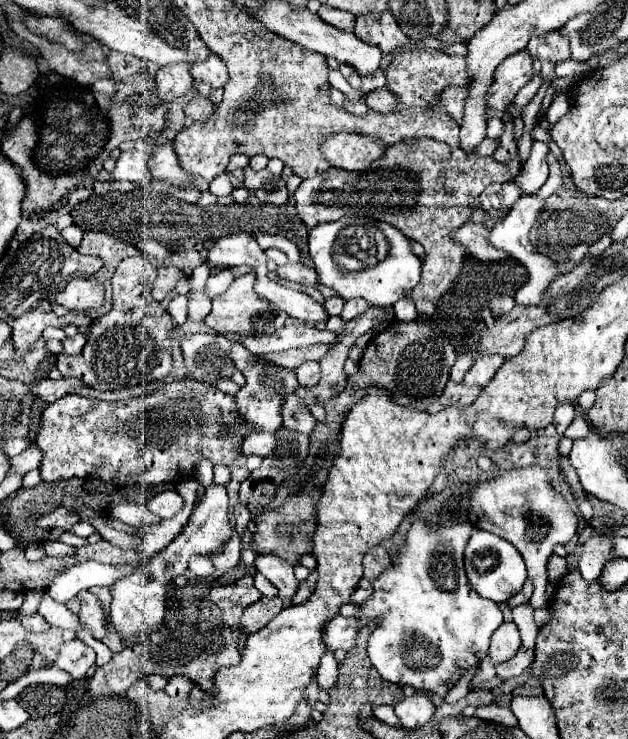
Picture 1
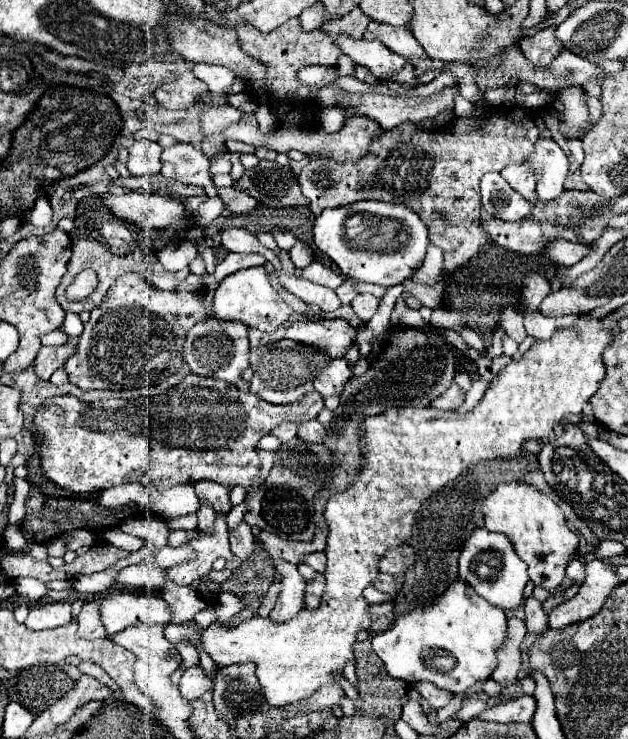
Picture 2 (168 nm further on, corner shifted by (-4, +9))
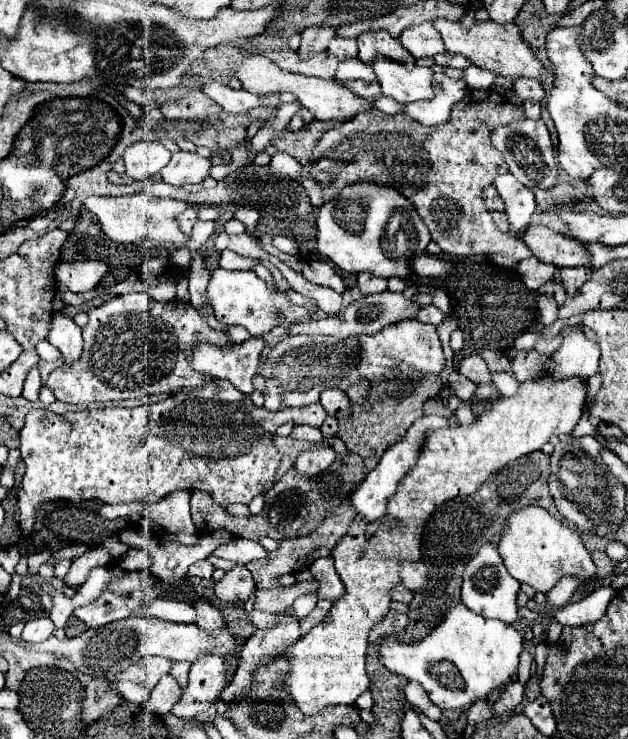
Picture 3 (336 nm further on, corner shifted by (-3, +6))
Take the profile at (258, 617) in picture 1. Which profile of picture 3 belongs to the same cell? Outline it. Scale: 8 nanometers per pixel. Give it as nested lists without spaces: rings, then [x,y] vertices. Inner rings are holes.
[[[298,582],[290,588],[280,588],[280,590],[258,590],[254,608],[276,614],[290,608],[298,596],[312,594],[316,590],[318,590],[318,582]]]

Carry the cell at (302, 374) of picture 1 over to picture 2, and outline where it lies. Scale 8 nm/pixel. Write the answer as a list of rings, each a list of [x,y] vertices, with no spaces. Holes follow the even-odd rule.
[[[329,359],[327,365],[321,367],[321,371],[313,377],[313,385],[323,397],[329,397],[341,393],[343,385],[349,381],[351,375],[353,375],[353,363],[345,359]]]

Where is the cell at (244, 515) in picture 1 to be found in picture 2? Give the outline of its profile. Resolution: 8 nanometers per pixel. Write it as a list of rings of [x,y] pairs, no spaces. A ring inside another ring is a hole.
[[[241,521],[231,533],[229,533],[229,541],[231,541],[231,551],[233,555],[241,557],[243,561],[249,561],[251,555],[253,555],[253,549],[255,549],[255,537],[251,533],[251,527]]]

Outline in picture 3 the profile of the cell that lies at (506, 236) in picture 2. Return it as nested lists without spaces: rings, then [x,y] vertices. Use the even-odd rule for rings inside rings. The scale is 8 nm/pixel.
[[[530,226],[524,232],[524,242],[530,246],[534,256],[542,262],[550,262],[558,268],[566,266],[586,266],[592,268],[590,256],[582,242],[572,238],[564,238],[562,234],[544,228],[544,226]]]

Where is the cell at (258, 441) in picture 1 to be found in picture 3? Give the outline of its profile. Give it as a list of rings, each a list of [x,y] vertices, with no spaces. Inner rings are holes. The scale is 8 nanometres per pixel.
[[[296,426],[296,428],[292,430],[292,434],[290,434],[290,436],[298,438],[298,440],[308,440],[308,442],[316,442],[316,444],[324,440],[324,436],[322,436],[320,428],[312,428],[312,426]]]

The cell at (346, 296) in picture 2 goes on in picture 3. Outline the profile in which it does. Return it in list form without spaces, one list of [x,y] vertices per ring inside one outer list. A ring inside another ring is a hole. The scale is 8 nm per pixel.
[[[360,272],[358,274],[358,288],[362,294],[370,294],[370,292],[382,292],[386,290],[386,284],[388,280],[380,278],[380,276],[372,276],[370,272]]]

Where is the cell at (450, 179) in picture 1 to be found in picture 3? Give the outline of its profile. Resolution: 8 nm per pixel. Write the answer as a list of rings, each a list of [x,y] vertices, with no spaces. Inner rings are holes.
[[[468,88],[464,100],[452,106],[450,120],[440,126],[424,126],[412,120],[408,114],[384,114],[378,110],[370,110],[322,134],[322,138],[316,142],[310,154],[308,164],[302,170],[302,184],[306,186],[306,192],[314,208],[318,208],[326,200],[334,200],[346,184],[354,184],[358,180],[370,180],[370,182],[392,186],[400,194],[408,196],[408,200],[414,204],[424,224],[428,224],[432,240],[442,248],[442,252],[452,256],[504,254],[520,262],[524,258],[530,258],[532,252],[520,238],[502,234],[494,226],[492,214],[488,212],[482,200],[482,190],[490,186],[498,174],[508,172],[508,164],[504,162],[504,156],[494,146],[490,146],[490,134],[496,126],[502,126],[504,122],[512,122],[512,118],[524,118],[524,114],[508,100],[504,100],[502,94],[492,90],[472,90],[472,88]]]

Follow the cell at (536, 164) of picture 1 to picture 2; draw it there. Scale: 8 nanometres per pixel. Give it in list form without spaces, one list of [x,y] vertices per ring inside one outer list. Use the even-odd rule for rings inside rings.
[[[527,161],[523,163],[513,163],[513,165],[507,165],[501,175],[507,179],[507,183],[519,191],[529,203],[535,203],[537,201],[537,195],[535,195],[535,173],[531,171],[531,165]]]

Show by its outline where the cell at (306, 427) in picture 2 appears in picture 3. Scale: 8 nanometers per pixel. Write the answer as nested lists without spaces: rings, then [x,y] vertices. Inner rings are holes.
[[[308,448],[304,450],[296,460],[296,470],[308,478],[316,478],[324,470],[330,468],[330,464],[336,460],[336,452],[332,448]]]

